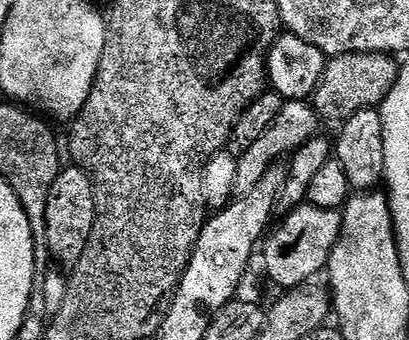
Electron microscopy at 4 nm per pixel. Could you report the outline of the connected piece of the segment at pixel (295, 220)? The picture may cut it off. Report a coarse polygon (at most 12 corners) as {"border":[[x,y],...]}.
{"border":[[309,202],[285,213],[260,252],[280,290],[329,265],[342,213]]}

